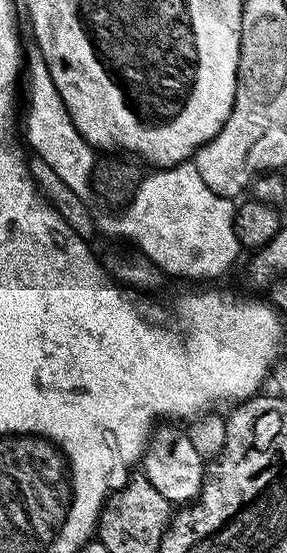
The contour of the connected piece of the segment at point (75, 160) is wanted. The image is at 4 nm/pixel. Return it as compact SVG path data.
M58 98L44 101L27 102L26 136L34 148L33 153L41 157L51 166L56 175L78 195L85 197L91 191L92 170L95 166L96 154L92 146L78 133L77 128L66 110L65 103Z

